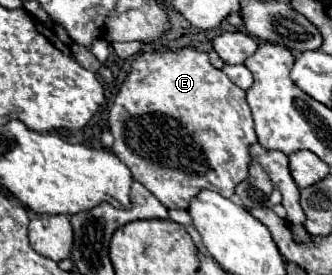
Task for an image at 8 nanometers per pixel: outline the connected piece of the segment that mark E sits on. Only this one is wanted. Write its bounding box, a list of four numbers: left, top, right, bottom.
[110,48,256,210]

